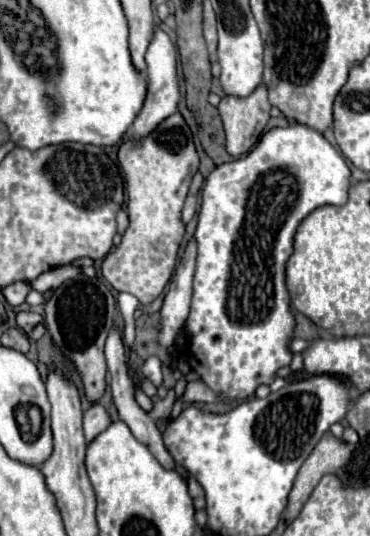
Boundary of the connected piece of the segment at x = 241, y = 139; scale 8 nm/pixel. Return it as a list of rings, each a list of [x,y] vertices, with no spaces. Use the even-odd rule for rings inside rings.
[[[260,84],[246,98],[224,96],[218,104],[218,110],[224,122],[228,154],[242,156],[256,146],[270,120],[270,102],[266,86]]]

